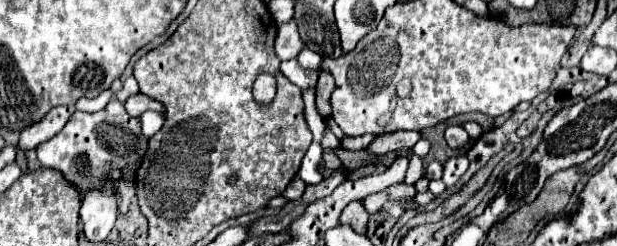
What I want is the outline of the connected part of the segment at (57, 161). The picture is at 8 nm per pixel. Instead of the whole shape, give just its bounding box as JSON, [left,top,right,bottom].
[37,99,147,213]

